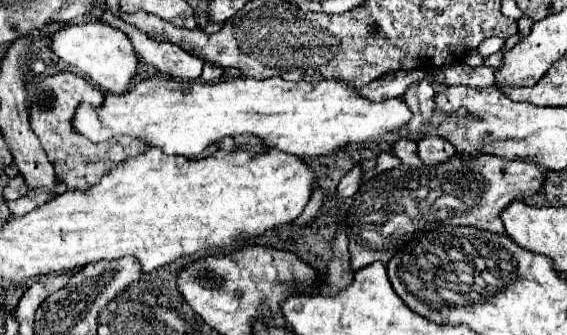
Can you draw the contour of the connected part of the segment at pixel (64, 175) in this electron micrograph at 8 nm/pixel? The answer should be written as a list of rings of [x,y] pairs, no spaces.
[[[58,72],[54,76],[48,76],[34,90],[34,96],[30,102],[30,126],[34,134],[40,138],[40,144],[44,146],[50,162],[54,164],[54,172],[58,180],[66,182],[68,188],[92,188],[118,162],[146,152],[144,142],[134,138],[120,138],[120,140],[108,140],[102,144],[92,144],[90,140],[74,132],[72,116],[78,104],[88,102],[88,104],[100,106],[102,100],[104,100],[104,94],[94,84],[90,84],[88,80],[72,72]]]

